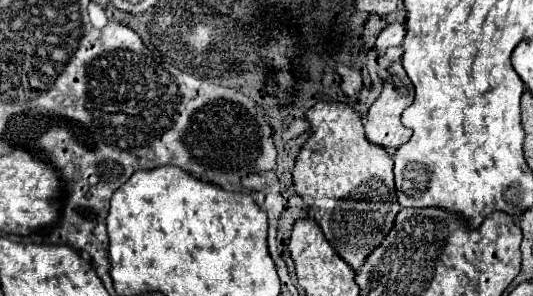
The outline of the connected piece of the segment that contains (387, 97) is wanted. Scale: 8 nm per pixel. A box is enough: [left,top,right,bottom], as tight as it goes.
[364,59,414,149]

